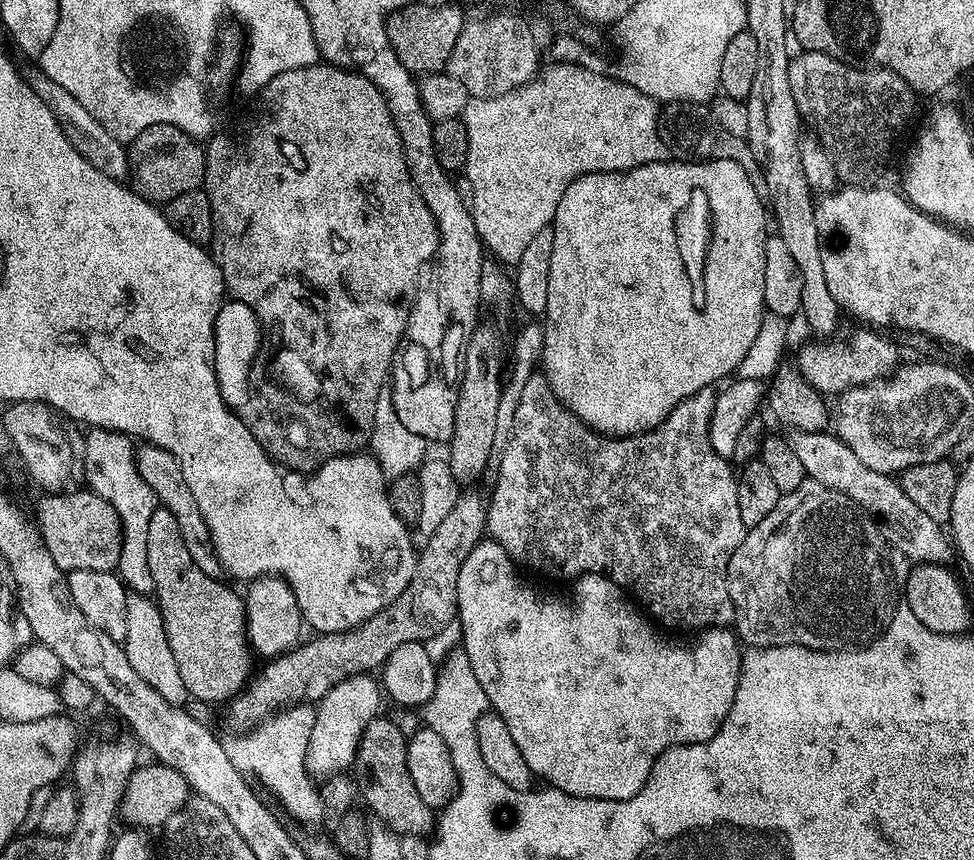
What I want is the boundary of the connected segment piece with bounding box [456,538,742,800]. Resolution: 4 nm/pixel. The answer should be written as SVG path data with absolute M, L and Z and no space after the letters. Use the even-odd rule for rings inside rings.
M491 538L481 539L479 544L466 554L466 562L462 562L462 570L458 574L458 628L464 635L462 651L470 658L470 666L474 666L474 674L482 690L486 690L491 711L497 712L510 729L514 737L514 746L522 750L522 758L526 758L526 766L530 766L533 777L549 780L553 788L562 790L568 796L577 796L587 800L629 800L646 786L652 773L656 759L667 748L676 748L680 744L705 744L718 734L718 730L726 722L730 714L730 706L734 706L734 694L738 690L742 644L731 627L705 628L699 633L697 640L689 644L675 644L667 640L661 629L643 611L639 612L628 601L628 596L611 580L611 575L598 572L587 572L571 585L572 596L559 600L556 596L539 596L518 573L517 565L508 557L501 544Z

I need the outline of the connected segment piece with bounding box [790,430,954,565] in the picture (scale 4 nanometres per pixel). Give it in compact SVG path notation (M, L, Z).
M828 430L822 432L792 432L790 443L794 454L798 454L798 459L802 462L805 477L809 480L815 480L816 483L827 488L833 488L838 495L843 496L845 500L855 505L861 513L867 514L875 520L882 529L885 541L895 551L901 552L909 561L916 564L947 565L949 563L948 559L954 556L954 548L946 535L945 529L938 522L934 522L934 518L929 518L923 510L918 510L918 506L914 506L914 502L910 502L910 498L906 498L900 483L893 479L889 473L870 470L866 466L862 466L862 462L858 462L858 454L854 454L854 450L850 450L848 446L843 444L839 436Z

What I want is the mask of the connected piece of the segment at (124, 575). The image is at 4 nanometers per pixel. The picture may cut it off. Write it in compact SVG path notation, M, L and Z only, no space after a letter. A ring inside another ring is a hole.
M94 428L87 434L89 436L84 440L84 480L88 484L85 485L94 494L98 494L106 502L110 502L110 506L114 506L124 535L115 571L124 581L124 586L129 592L137 592L140 596L152 596L156 587L146 558L146 533L150 526L150 517L154 515L154 510L158 507L154 490L150 490L146 476L140 473L140 468L136 465L136 452L132 449L133 441L129 437L125 436L123 432L111 432L105 428Z

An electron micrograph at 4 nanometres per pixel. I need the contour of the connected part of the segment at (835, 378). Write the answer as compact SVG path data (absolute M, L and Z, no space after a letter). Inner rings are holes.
M860 330L864 332L856 332L853 336L848 336L845 340L829 339L827 342L816 342L820 344L808 344L796 356L795 371L800 373L801 381L809 389L815 390L820 394L839 394L857 388L863 384L872 384L875 380L882 380L892 375L901 363L900 352L887 340L887 335L881 334L876 330Z

